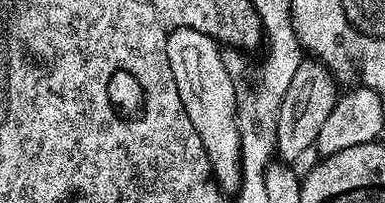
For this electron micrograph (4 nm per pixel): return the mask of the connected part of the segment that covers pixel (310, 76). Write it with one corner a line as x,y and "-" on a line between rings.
303,58
289,88
282,99
280,115
277,120
276,149
277,156
283,162
295,163
306,152
313,150
317,143
317,135
323,126
332,107
338,101
340,87
334,78
334,74
315,58

